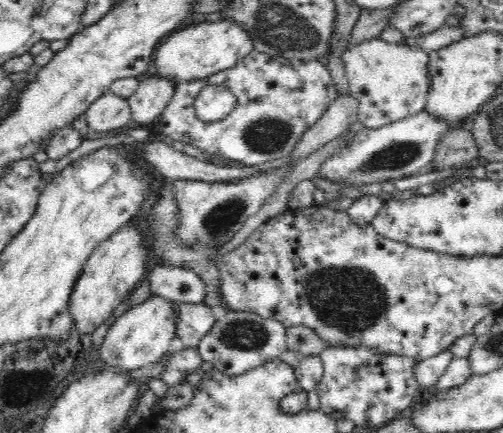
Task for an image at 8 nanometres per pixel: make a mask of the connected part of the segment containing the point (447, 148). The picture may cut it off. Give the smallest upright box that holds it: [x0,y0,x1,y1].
[429,129,479,170]

